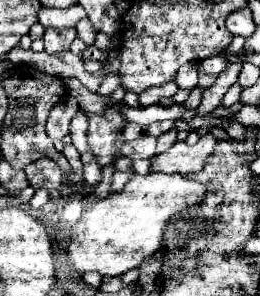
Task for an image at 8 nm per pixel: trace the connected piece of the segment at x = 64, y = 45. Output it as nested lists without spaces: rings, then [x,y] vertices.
[[[47,28],[45,36],[43,36],[43,40],[45,40],[45,52],[49,52],[49,54],[65,52],[65,50],[69,50],[69,46],[71,46],[71,42],[75,38],[77,38],[75,28],[67,28],[67,30],[61,30],[61,32],[57,32],[53,28]]]

